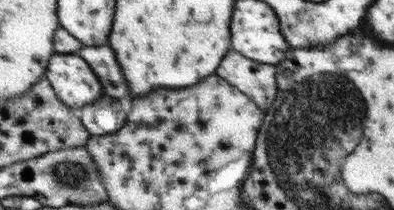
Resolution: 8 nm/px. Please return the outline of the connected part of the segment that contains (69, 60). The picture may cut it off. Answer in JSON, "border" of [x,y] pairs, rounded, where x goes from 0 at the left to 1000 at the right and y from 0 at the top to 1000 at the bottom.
{"border":[[[145,252],[117,357],[160,481],[195,529],[236,500],[269,438],[234,300],[201,252]]]}

